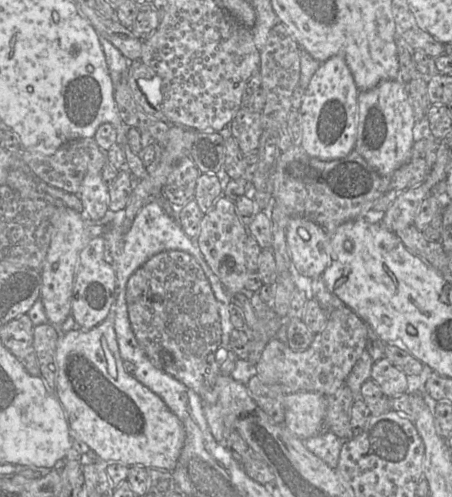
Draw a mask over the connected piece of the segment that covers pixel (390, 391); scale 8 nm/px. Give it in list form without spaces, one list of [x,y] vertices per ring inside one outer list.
[[[386,357],[373,363],[370,379],[374,380],[389,398],[408,392],[412,383],[411,379]]]

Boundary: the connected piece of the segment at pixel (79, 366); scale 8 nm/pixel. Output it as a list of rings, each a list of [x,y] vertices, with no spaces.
[[[112,305],[106,319],[90,330],[74,328],[57,343],[55,395],[61,403],[74,442],[83,442],[105,463],[172,471],[185,443],[185,430],[165,402],[124,370]]]

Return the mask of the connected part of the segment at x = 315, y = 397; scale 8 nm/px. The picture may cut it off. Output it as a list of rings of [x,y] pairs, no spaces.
[[[311,391],[287,394],[284,398],[283,425],[297,438],[305,441],[314,436],[327,410],[327,396]]]

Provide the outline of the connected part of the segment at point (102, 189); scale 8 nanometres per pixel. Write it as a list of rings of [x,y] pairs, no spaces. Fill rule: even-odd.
[[[86,174],[77,194],[83,204],[83,212],[92,223],[99,223],[109,211],[109,192],[101,174]]]

